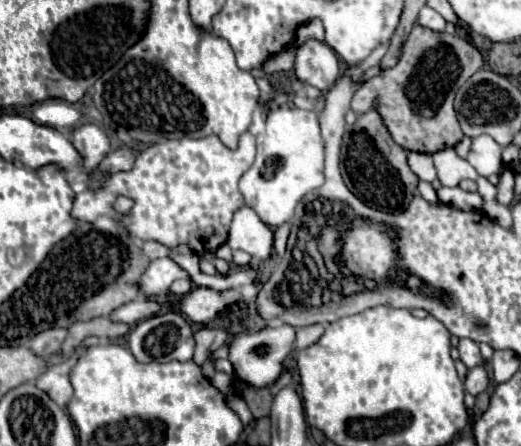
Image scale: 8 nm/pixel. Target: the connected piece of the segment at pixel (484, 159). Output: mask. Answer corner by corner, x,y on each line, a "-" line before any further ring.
476,136
472,140
466,160
478,170
480,176
486,176
486,178
492,174
500,174
504,168
502,148
490,136

